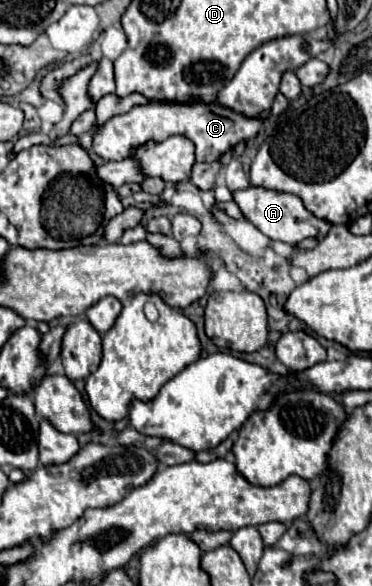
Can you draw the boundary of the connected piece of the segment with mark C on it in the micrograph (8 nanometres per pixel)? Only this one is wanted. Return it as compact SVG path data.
M149 103L143 107L133 107L129 113L107 121L93 137L93 151L105 161L121 161L133 153L133 147L145 141L163 141L171 135L183 135L193 141L197 161L213 163L239 141L253 139L263 123L265 119L247 117L217 103Z

